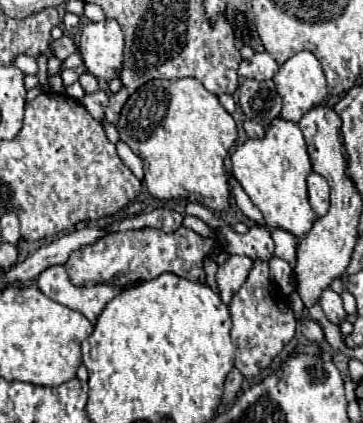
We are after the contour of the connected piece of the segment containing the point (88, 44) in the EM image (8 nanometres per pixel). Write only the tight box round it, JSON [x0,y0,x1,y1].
[78,19,124,81]

